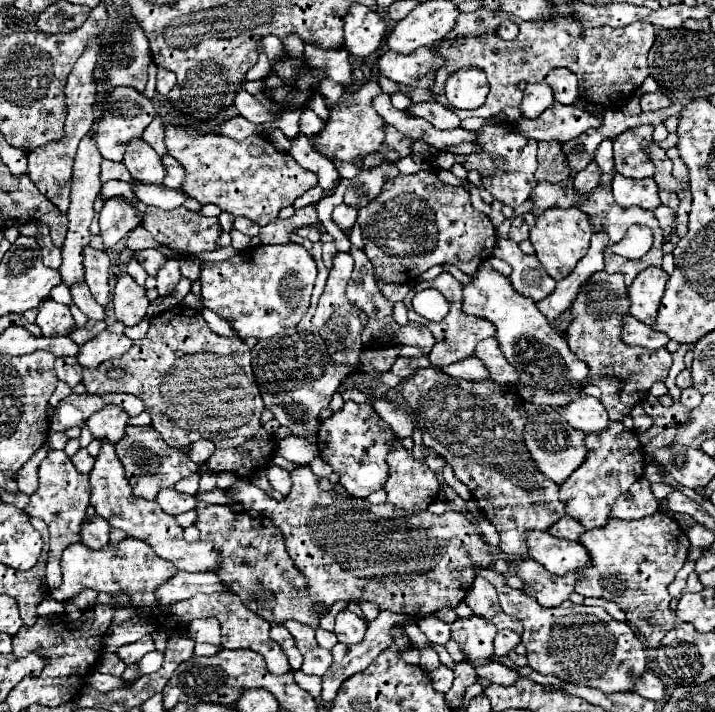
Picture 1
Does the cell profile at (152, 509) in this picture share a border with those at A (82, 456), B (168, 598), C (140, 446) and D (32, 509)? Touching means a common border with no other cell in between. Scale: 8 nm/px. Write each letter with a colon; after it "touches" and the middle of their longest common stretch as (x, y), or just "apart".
A: touches (92, 466)
B: touches (197, 571)
C: touches (127, 479)
D: touches (90, 488)

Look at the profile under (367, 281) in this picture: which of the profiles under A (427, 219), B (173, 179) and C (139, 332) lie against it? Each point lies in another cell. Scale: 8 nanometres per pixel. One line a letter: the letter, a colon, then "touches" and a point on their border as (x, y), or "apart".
A: touches (371, 264)
B: apart
C: apart

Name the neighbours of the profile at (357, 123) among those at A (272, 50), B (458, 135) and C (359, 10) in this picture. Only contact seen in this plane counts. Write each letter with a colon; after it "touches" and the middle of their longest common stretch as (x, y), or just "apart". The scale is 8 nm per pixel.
A: apart
B: touches (376, 110)
C: apart

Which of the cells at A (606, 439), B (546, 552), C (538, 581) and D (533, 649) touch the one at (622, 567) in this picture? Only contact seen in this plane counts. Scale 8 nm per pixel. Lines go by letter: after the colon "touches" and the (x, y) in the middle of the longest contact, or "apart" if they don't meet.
A: touches (599, 527)
B: touches (587, 552)
C: touches (577, 580)
D: touches (638, 635)

